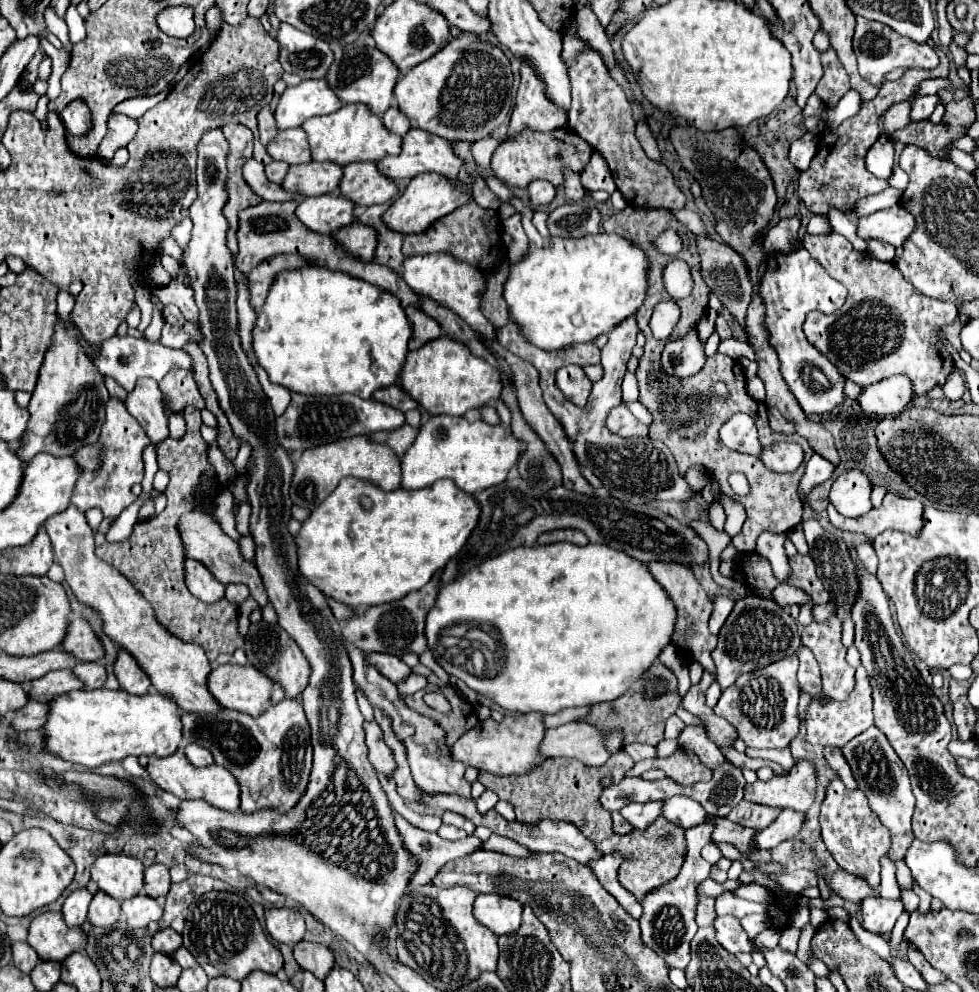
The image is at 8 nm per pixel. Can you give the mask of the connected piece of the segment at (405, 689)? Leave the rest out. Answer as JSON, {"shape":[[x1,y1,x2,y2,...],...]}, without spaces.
{"shape":[[411,674,411,678,407,682,401,682,397,686,399,686,399,690,403,694,415,694,415,692,419,692,419,690,423,690,427,686,427,678,419,676,419,674]]}

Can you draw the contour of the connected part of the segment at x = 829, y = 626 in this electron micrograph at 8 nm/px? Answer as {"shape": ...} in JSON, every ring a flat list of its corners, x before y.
{"shape":[[831,618,829,622,819,622,803,630,803,644,813,652,821,666,823,678,823,692,829,694,833,700,847,700,855,688,855,668,845,662,845,646,841,644,841,620]]}

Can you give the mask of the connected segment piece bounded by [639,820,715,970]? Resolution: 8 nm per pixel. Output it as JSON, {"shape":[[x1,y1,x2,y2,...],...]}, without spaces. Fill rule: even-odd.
{"shape":[[711,820,687,828,687,858,677,878,671,882,665,882,663,886,647,892,641,900,643,904,643,916,639,918,641,924,641,940,647,948,657,952,671,968,685,970,689,964,689,942,697,932,695,924,695,896,697,896,697,884,709,878,711,864,701,856,701,848,711,842,711,834,715,830,715,824]]}

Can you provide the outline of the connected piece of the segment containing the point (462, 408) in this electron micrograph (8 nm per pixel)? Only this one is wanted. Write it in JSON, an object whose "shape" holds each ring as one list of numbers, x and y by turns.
{"shape":[[453,336,435,338,427,342,427,346,409,352,399,384,427,412,449,416,463,416,465,412,475,410,491,400,499,400,503,392,503,380,499,376,499,370,487,364,483,358,475,356,461,340]]}

